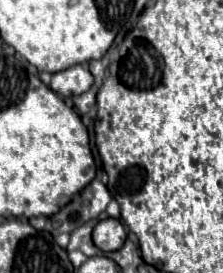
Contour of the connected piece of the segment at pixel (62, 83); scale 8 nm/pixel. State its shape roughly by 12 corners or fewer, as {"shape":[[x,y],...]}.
{"shape":[[84,67],[54,73],[50,89],[60,97],[86,93],[94,79]]}

